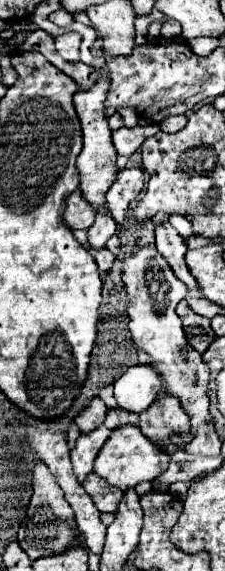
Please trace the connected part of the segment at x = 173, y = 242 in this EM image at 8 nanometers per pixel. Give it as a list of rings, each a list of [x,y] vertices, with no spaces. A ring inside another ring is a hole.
[[[166,223],[156,227],[156,249],[162,257],[168,259],[174,275],[178,275],[178,279],[182,279],[182,283],[186,283],[188,291],[194,293],[196,297],[202,297],[202,289],[198,287],[198,281],[194,279],[194,275],[190,275],[186,263],[184,263],[184,253],[186,253],[186,245],[184,239],[178,235],[178,231]]]

